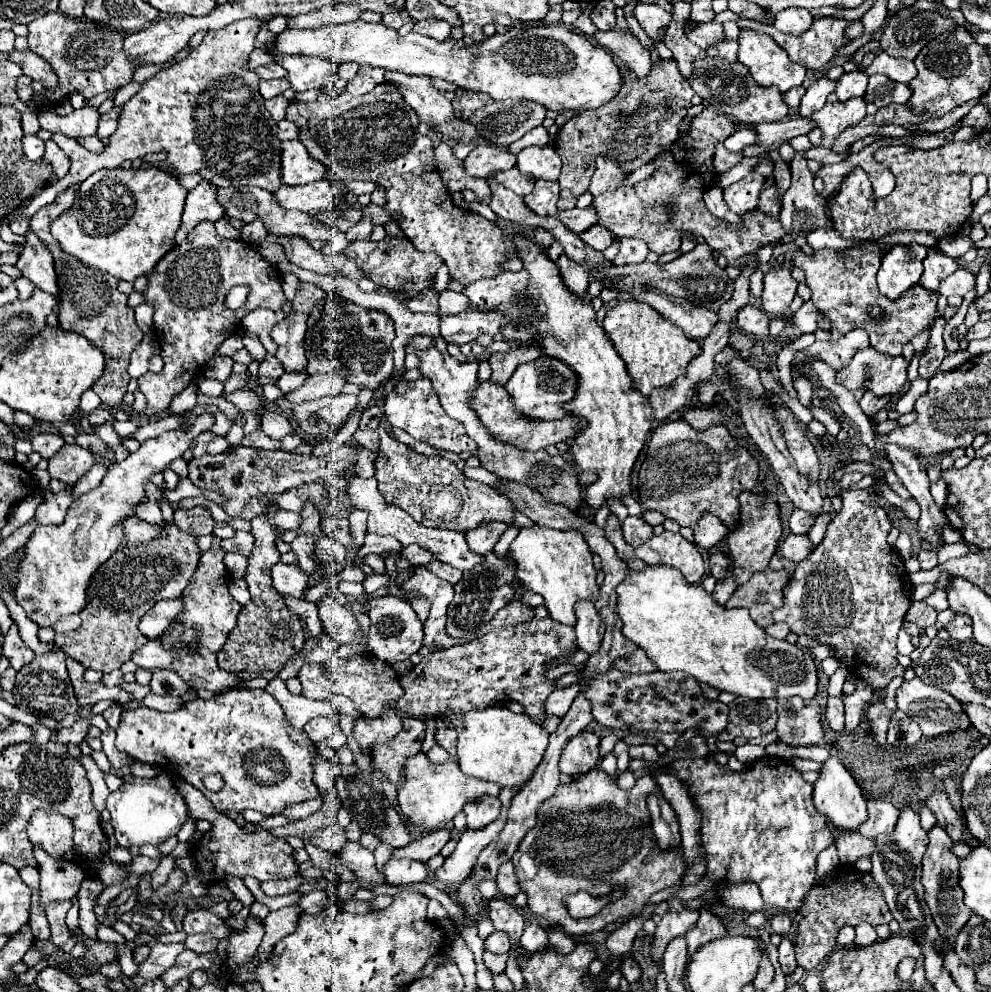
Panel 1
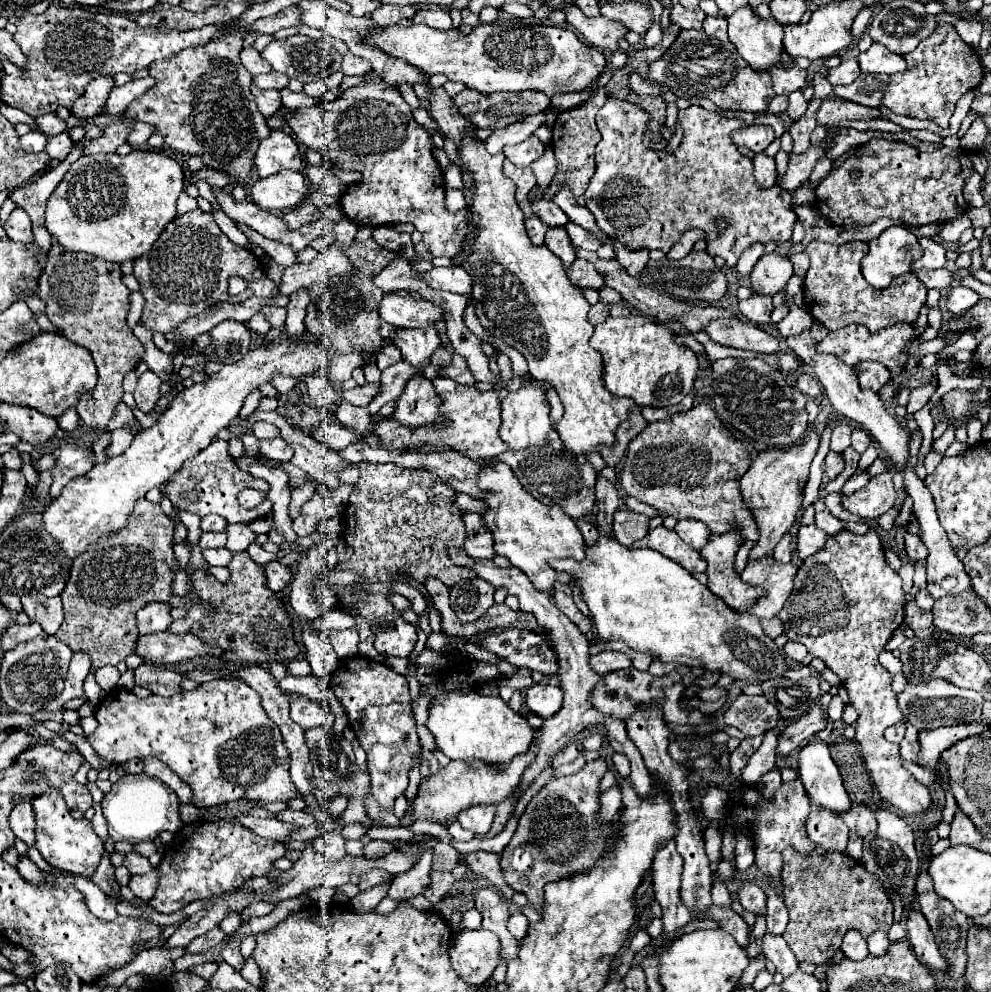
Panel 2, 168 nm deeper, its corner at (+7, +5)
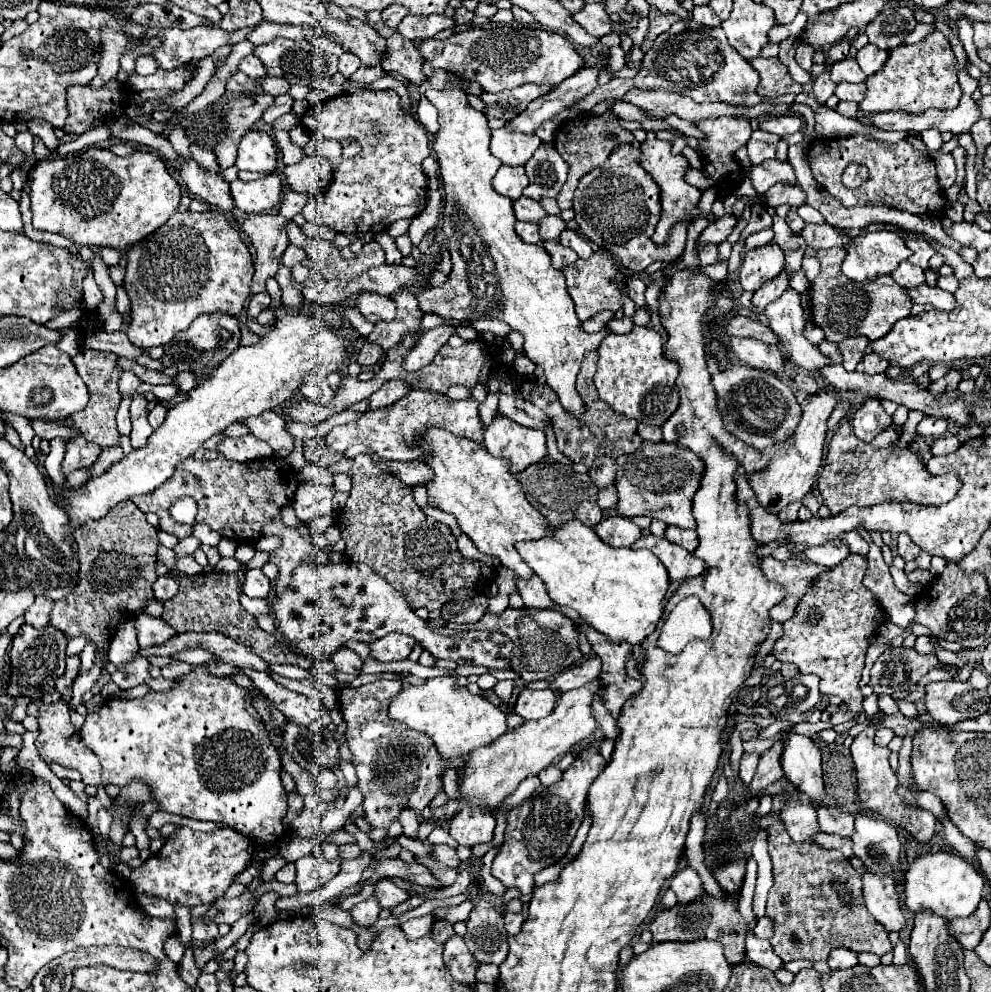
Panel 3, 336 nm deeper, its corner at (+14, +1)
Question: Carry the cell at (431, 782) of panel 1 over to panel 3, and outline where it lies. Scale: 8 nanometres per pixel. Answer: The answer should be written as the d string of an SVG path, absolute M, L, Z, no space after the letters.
M597 680L589 682L589 686L563 692L547 718L529 720L517 730L505 732L501 738L497 738L497 742L493 742L493 746L473 750L471 758L465 764L465 774L459 780L463 800L469 800L471 804L483 806L487 812L493 812L493 808L509 794L513 794L527 776L537 776L541 770L567 754L573 744L593 734L597 730L597 722L593 718L591 704L595 696L601 696L601 688L601 680Z

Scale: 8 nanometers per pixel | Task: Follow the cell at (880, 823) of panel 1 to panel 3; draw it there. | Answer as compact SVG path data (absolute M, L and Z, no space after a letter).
M829 806L817 808L817 822L821 824L821 832L849 836L853 832L853 814L845 814L841 810L833 810Z

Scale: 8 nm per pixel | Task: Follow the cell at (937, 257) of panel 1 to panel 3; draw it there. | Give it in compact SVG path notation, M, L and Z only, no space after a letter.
M913 238L913 240L907 240L907 246L913 250L913 256L909 258L909 262L915 264L915 266L927 268L929 266L929 258L935 254L935 250L929 246L929 242Z

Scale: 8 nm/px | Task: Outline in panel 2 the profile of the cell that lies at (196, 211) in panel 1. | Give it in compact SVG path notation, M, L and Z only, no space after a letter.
M202 168L202 170L198 170L196 174L192 174L190 178L186 178L186 180L184 180L184 188L188 188L188 186L196 184L198 180L208 182L212 188L222 188L222 186L226 186L226 184L230 182L230 178L228 178L224 172L216 172L216 170Z

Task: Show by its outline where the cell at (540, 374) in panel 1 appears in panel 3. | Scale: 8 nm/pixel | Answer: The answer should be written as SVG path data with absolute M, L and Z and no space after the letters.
M505 416L493 418L493 424L485 430L483 444L489 454L511 460L513 472L525 470L547 454L545 432L525 428Z

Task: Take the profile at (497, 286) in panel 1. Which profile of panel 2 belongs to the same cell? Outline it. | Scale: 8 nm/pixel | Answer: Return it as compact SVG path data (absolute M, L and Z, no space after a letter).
M460 266L432 268L424 276L426 276L426 282L430 284L430 288L436 288L436 290L448 290L448 292L458 292L458 294L470 296L472 286L474 286L474 278Z

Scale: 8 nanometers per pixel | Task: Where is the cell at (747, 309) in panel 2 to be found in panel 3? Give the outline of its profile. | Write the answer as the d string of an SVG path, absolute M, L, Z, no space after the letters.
M783 270L777 278L773 278L773 282L765 282L765 286L761 286L753 294L753 312L763 314L765 306L777 300L777 296L781 296L787 290L787 286L789 286L789 270Z

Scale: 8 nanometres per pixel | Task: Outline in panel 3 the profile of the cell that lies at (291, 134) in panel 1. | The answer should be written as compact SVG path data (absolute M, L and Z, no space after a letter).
M285 94L285 96L277 96L277 98L275 98L275 104L273 104L271 108L267 108L267 110L265 110L263 120L271 124L271 122L273 122L275 118L279 118L281 114L291 112L291 106L293 106L293 98L291 98L289 94Z

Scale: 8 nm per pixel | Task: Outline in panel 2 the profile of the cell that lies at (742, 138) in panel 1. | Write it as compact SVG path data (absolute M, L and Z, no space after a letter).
M742 126L740 130L736 130L736 134L732 134L732 142L736 142L736 146L746 146L752 152L762 152L770 142L774 140L774 130L772 126Z

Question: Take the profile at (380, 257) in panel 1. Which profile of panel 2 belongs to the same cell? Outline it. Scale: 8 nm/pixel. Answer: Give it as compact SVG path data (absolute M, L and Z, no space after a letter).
M374 240L366 242L354 242L346 256L354 264L354 272L347 276L332 276L326 282L318 282L310 286L310 304L308 314L304 318L306 334L312 338L312 342L320 342L320 338L328 338L330 346L338 354L346 352L360 352L364 354L366 362L372 362L372 358L384 348L384 338L380 332L380 316L378 316L378 304L380 298L384 298L384 292L372 284L372 276L378 274L384 266L388 266L394 258L404 258L400 252L390 252L382 246L378 246Z

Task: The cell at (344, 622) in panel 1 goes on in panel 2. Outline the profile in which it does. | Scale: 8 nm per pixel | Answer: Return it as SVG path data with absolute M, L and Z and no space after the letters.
M330 630L330 642L340 658L358 654L358 632L356 630Z

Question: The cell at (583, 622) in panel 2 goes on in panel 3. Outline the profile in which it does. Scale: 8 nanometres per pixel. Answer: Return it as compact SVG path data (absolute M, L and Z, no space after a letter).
M535 574L531 578L521 578L517 576L515 578L515 586L517 586L517 592L521 594L525 606L529 608L539 608L539 610L545 610L545 608L555 608L555 604L549 600L549 594L545 590L545 584L541 582L541 578L537 578Z

